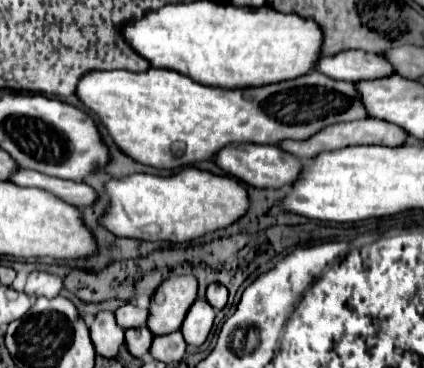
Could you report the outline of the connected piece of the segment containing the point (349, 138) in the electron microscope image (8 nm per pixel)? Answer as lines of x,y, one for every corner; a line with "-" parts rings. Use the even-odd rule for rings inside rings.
366,118
366,120
356,120
356,122
344,122
344,124
328,126
328,128
320,130
318,134
314,134
310,140
304,140
304,142
284,140
284,142
280,142
280,148
286,150
286,152
290,152
290,154
294,154
300,160
310,160
318,152
330,152
330,150
338,150
338,148
346,148
346,146
358,146
358,144
398,146
398,144
404,144
406,138
408,138
408,132
402,130
400,126
394,126
394,124
378,120
378,118

